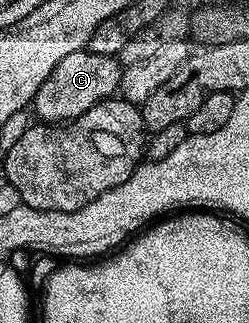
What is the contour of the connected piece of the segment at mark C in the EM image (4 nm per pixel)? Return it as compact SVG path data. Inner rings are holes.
M88 49L67 53L67 57L63 57L63 61L59 61L59 65L55 65L55 69L51 69L51 77L47 77L47 81L43 81L43 85L39 85L39 93L33 98L31 104L32 110L35 115L35 110L37 110L37 115L41 118L38 120L49 125L60 125L69 122L71 119L78 119L80 115L87 113L87 109L99 105L105 99L114 98L118 94L122 70L122 64L111 55L91 53Z

